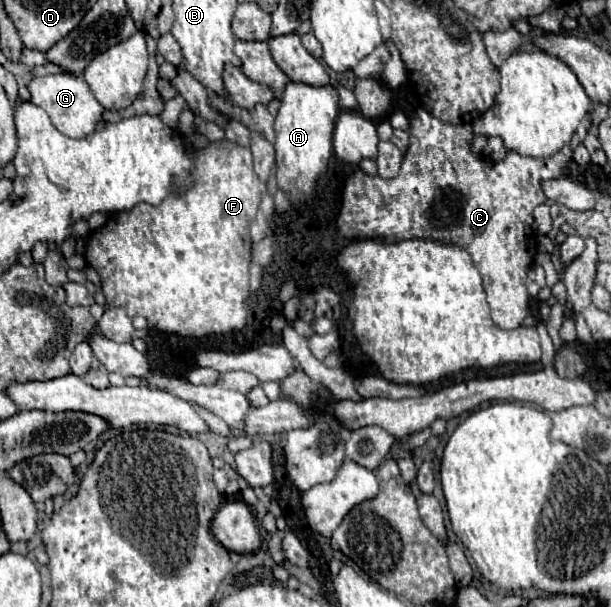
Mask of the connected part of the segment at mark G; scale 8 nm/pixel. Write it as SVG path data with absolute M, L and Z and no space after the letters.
M66 73L34 77L28 89L30 89L30 103L42 107L50 115L54 127L72 139L82 139L94 133L94 129L98 129L98 125L104 121L106 109L96 101L92 89L82 77L70 77Z

